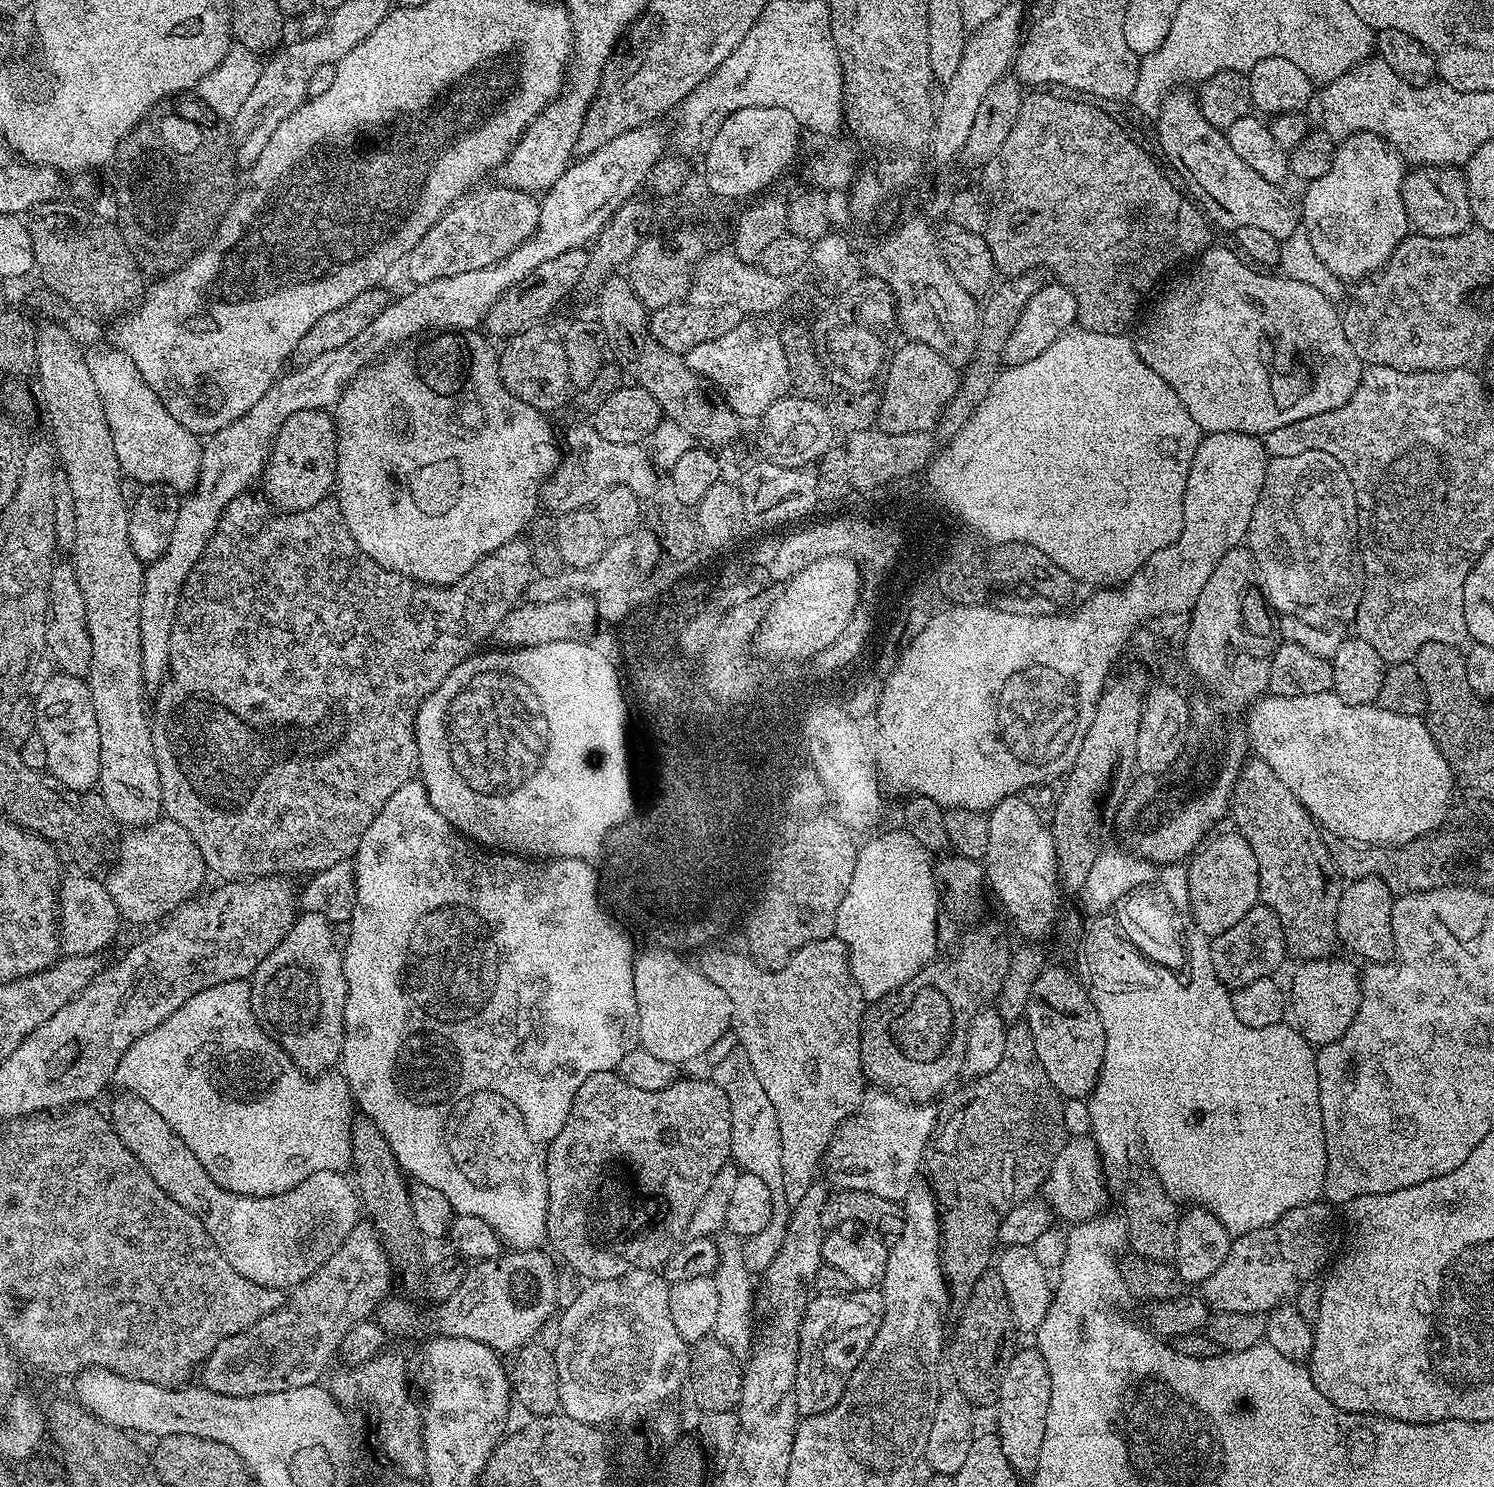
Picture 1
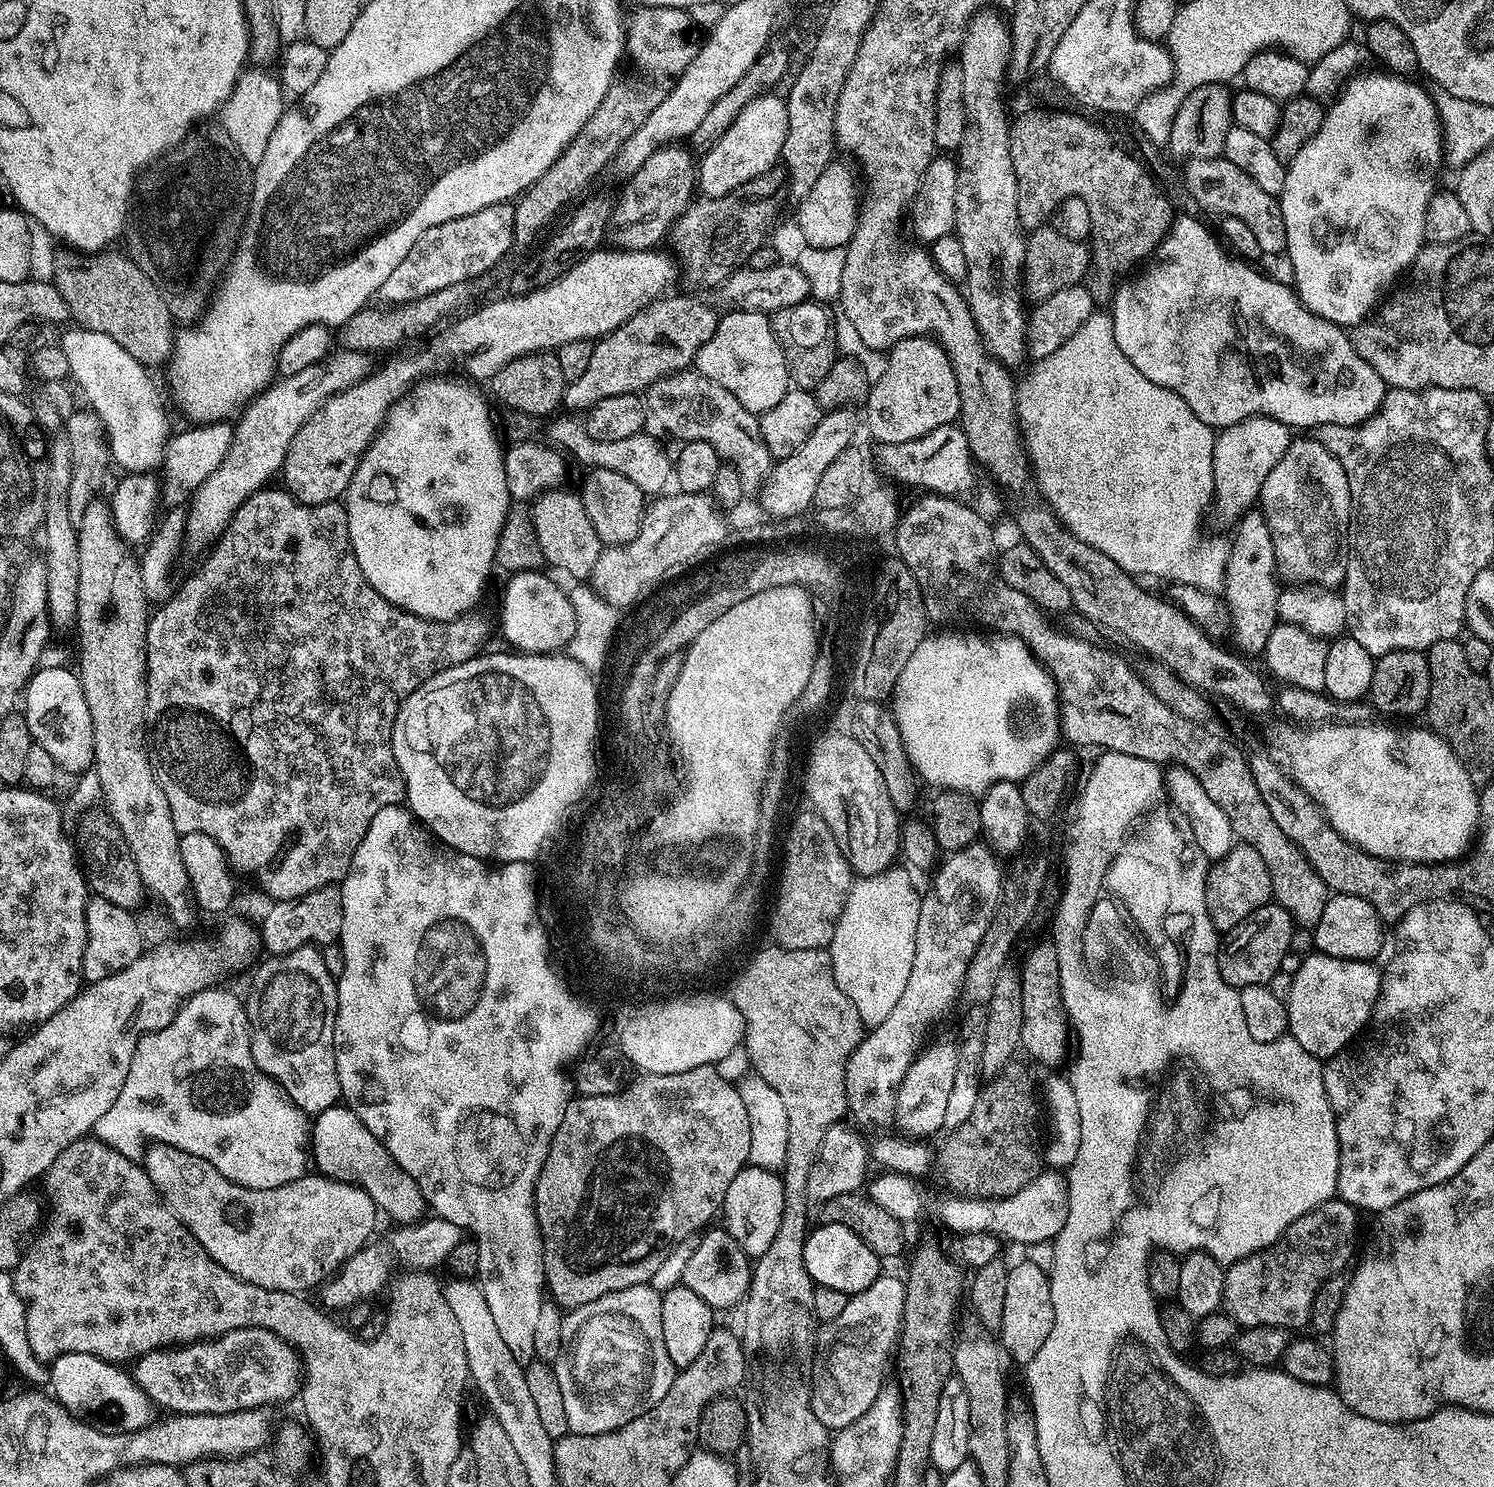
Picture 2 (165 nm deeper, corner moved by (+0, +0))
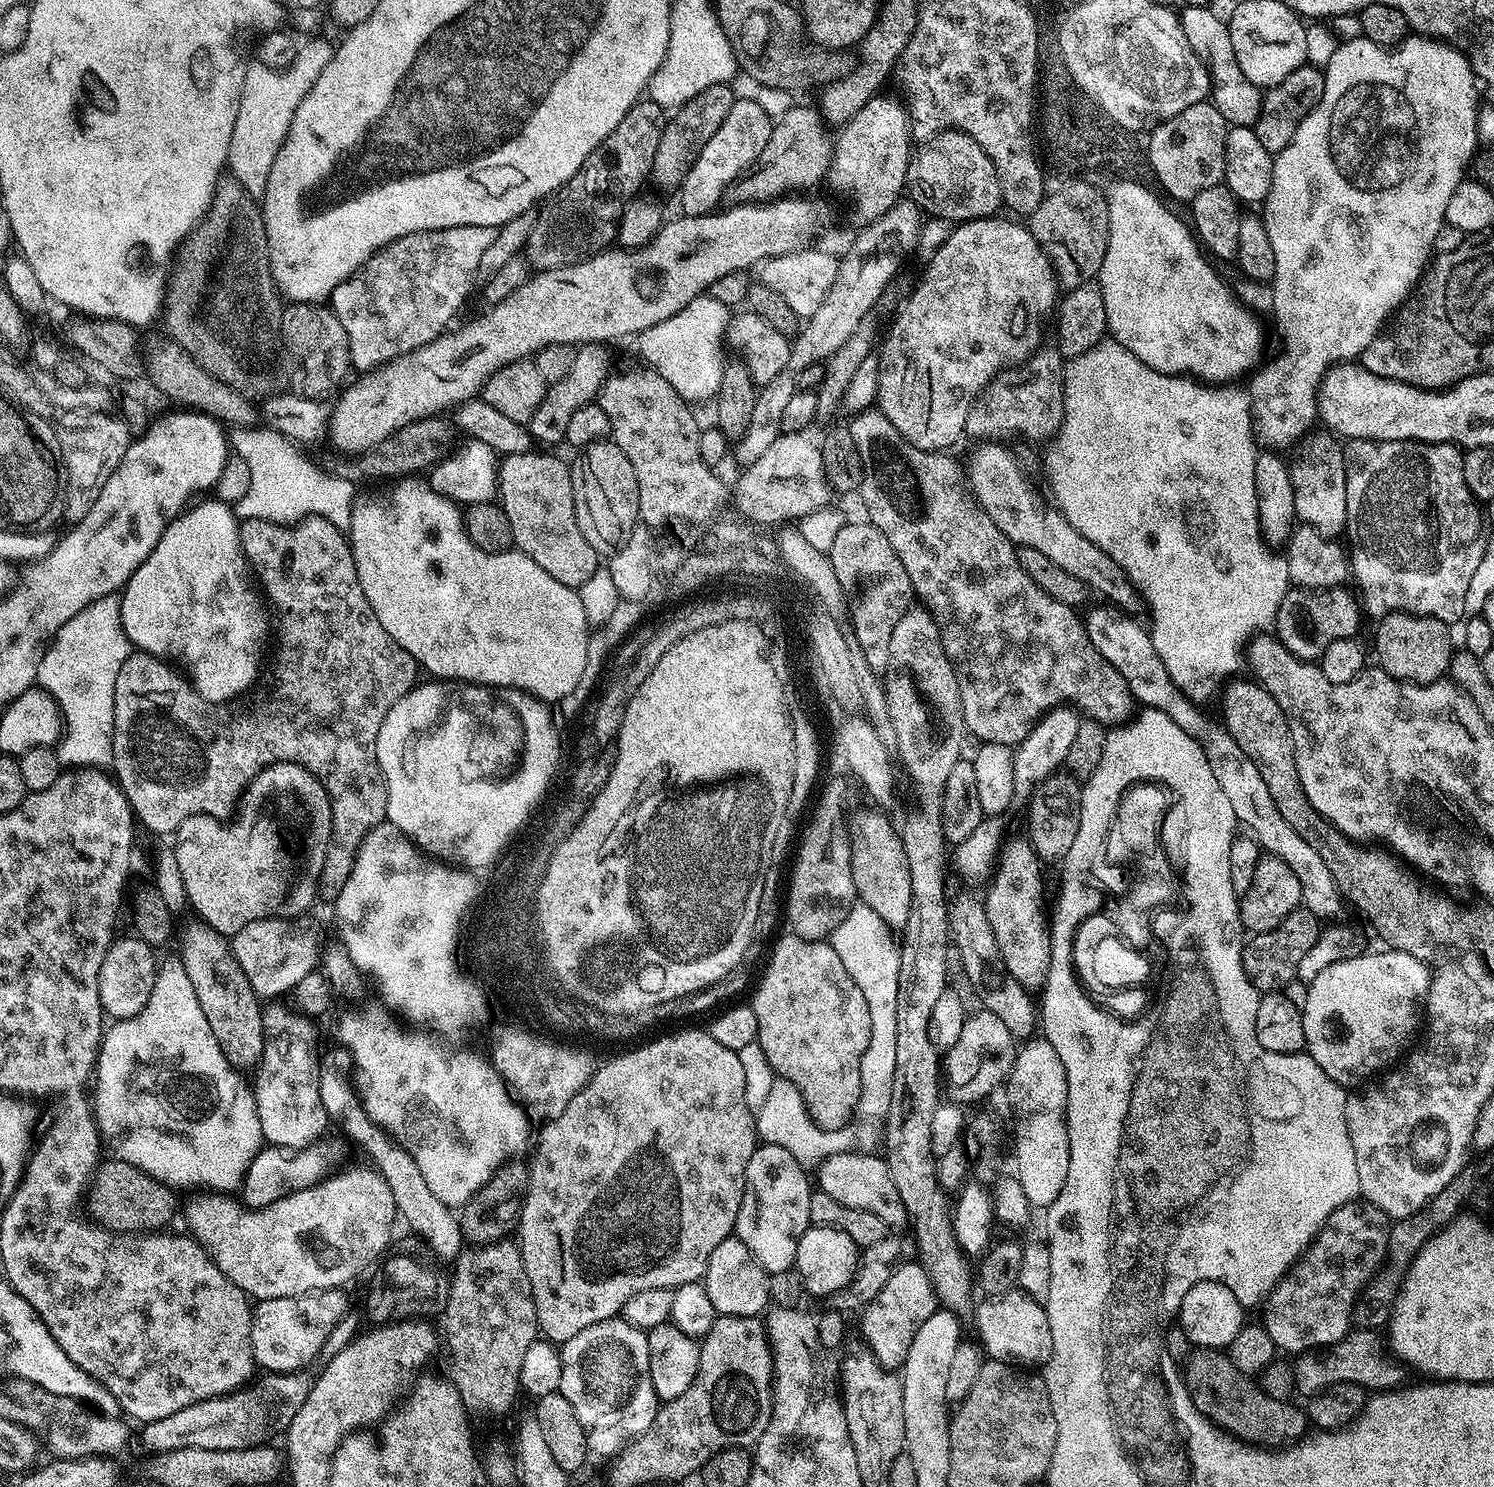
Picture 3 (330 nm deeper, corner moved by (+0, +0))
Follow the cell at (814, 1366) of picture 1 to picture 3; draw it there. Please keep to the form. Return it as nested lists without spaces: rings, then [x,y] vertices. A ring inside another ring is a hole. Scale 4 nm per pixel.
[[[905,1262],[894,1270],[894,1274],[882,1286],[882,1290],[863,1309],[864,1317],[860,1320],[860,1332],[864,1335],[864,1340],[868,1343],[867,1351],[875,1357],[877,1363],[887,1370],[903,1369],[904,1359],[910,1350],[910,1342],[914,1342],[914,1334],[918,1334],[918,1326],[930,1318],[938,1310],[936,1292],[932,1289],[930,1278],[926,1274],[923,1264],[919,1262]]]

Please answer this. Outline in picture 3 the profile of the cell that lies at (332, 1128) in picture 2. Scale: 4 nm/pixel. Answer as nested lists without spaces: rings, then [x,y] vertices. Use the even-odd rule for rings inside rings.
[[[319,1138],[304,1148],[261,1147],[244,1175],[242,1200],[247,1207],[265,1208],[278,1198],[294,1194],[298,1190],[313,1188],[320,1181],[328,1179],[341,1167],[344,1160],[344,1144],[340,1140]]]

